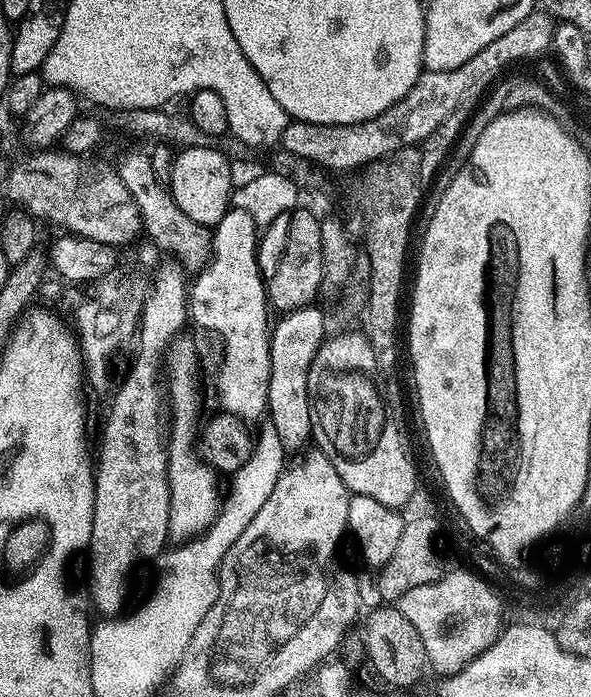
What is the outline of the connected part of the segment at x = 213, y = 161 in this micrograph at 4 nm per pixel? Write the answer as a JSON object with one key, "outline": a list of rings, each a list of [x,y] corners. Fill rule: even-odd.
{"outline":[[[181,148],[172,161],[172,173],[166,181],[178,210],[194,222],[215,226],[226,215],[232,203],[233,165],[215,148]]]}

